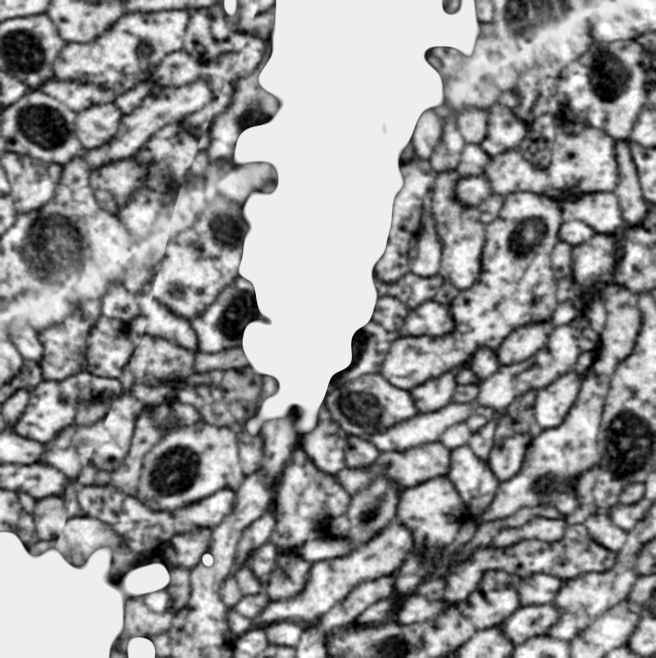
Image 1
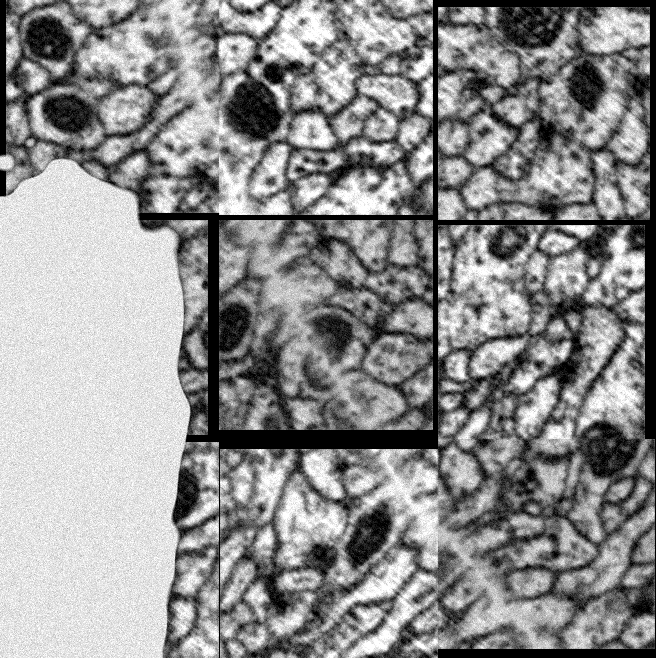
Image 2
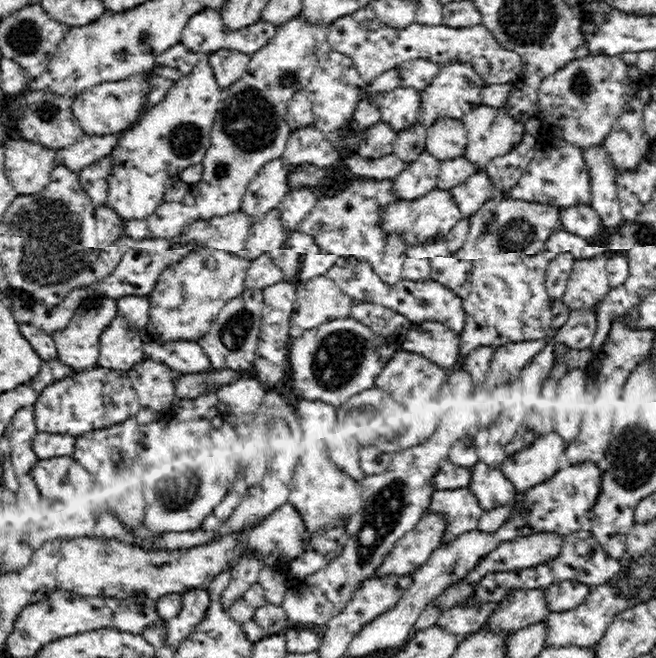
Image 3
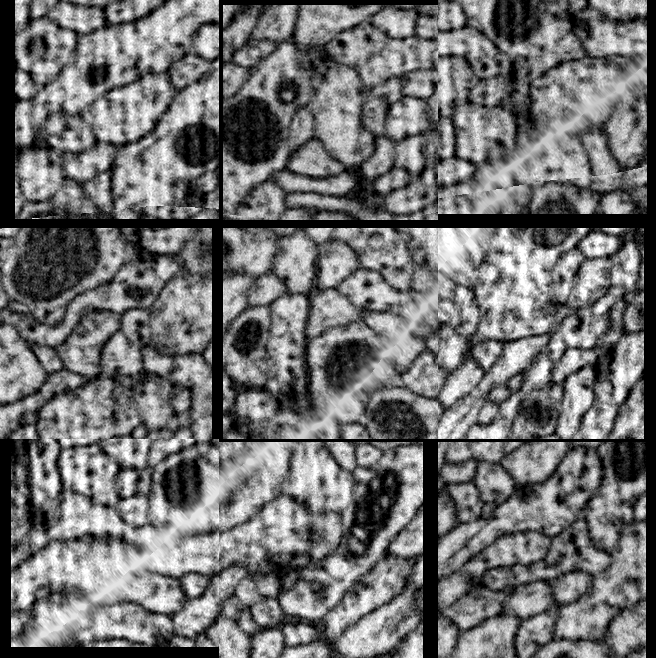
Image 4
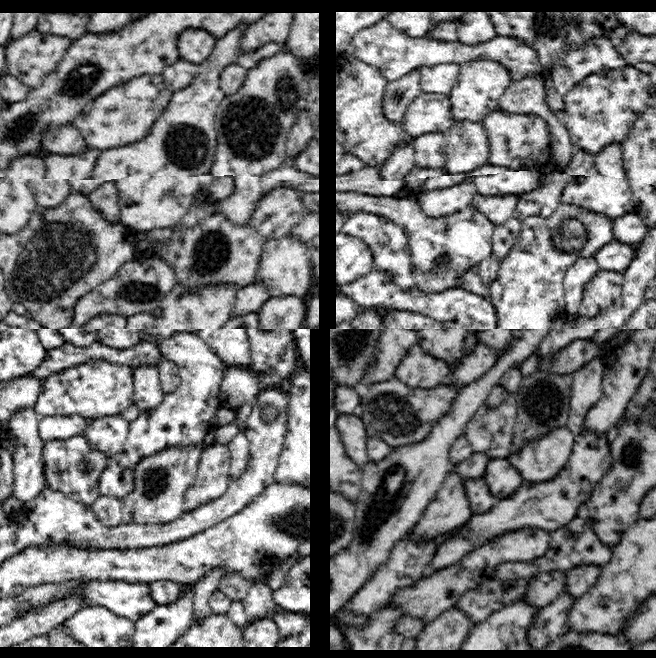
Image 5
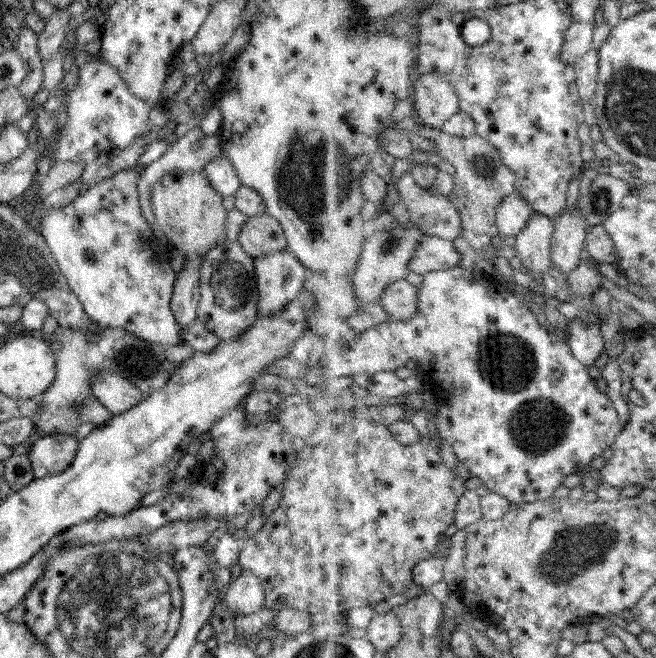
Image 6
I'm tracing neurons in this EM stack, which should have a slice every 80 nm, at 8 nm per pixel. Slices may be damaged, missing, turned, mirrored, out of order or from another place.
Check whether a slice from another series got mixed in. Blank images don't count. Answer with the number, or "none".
6

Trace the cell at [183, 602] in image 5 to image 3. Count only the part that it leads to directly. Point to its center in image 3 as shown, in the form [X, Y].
[195, 604]

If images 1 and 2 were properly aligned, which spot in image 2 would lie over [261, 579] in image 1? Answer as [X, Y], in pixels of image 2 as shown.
[254, 609]

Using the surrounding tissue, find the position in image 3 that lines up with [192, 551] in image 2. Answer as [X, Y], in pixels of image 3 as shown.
[198, 541]

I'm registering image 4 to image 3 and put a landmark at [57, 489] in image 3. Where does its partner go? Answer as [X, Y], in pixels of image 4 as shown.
[71, 478]

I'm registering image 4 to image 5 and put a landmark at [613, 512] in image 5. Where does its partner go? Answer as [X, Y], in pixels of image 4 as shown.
[611, 515]

